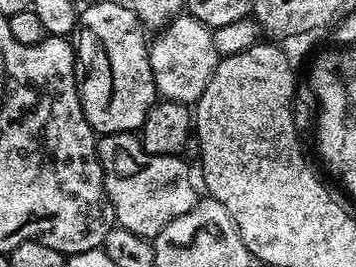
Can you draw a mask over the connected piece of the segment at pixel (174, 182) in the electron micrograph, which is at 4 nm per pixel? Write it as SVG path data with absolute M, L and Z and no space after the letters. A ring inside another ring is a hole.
M129 132L100 135L97 143L99 161L103 167L103 185L113 202L118 227L153 238L165 230L173 218L181 218L181 214L193 210L197 203L195 184L183 158L149 154L143 149L142 139Z

